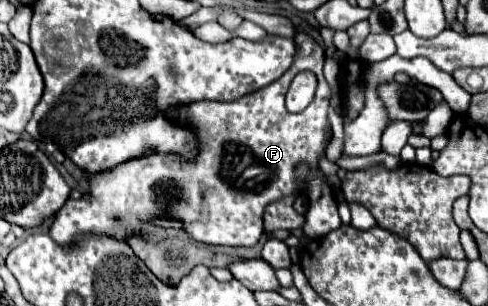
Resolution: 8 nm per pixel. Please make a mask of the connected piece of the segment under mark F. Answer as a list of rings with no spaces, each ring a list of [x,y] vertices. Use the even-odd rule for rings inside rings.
[[[303,33],[295,35],[297,50],[293,67],[275,83],[251,93],[243,95],[235,101],[209,101],[209,103],[193,103],[189,107],[177,108],[169,111],[171,119],[179,125],[193,129],[197,137],[198,154],[195,161],[179,161],[177,155],[159,155],[151,153],[143,159],[135,159],[131,163],[123,163],[123,167],[115,167],[105,175],[89,175],[91,193],[83,199],[75,201],[69,199],[61,211],[55,215],[55,223],[49,235],[59,245],[71,245],[83,235],[111,235],[127,241],[127,235],[139,235],[141,223],[153,223],[155,217],[167,215],[169,219],[179,219],[185,225],[185,231],[203,243],[209,245],[231,245],[231,247],[253,247],[263,233],[263,209],[295,191],[295,165],[309,163],[311,171],[307,175],[305,185],[309,187],[309,210],[305,214],[303,231],[310,231],[310,235],[324,237],[333,229],[341,225],[341,217],[337,211],[336,192],[327,185],[327,177],[317,171],[317,159],[325,151],[325,123],[327,123],[327,109],[331,101],[329,85],[323,77],[323,49]],[[297,71],[311,71],[317,77],[317,91],[311,105],[301,113],[289,113],[285,109],[285,93],[289,83]]]

